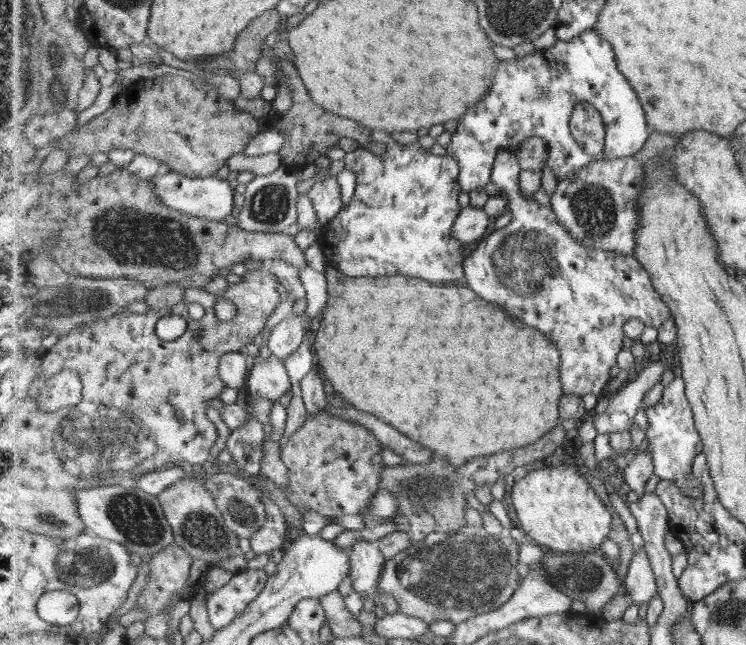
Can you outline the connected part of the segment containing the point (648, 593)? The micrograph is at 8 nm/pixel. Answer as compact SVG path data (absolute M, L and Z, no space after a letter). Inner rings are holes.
M643 546L633 556L625 580L631 604L649 604L655 596L660 596L655 572Z

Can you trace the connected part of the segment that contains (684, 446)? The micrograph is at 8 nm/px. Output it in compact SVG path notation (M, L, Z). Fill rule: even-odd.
M677 377L664 388L661 403L655 407L647 407L648 425L646 437L649 445L645 449L653 453L654 474L661 480L669 481L681 488L685 496L703 498L703 482L694 476L695 456L704 453L702 437L699 435L694 420L694 409L686 395L686 382Z

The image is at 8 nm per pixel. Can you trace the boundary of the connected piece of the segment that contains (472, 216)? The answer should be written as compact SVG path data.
M466 207L462 209L455 221L451 236L459 240L461 244L480 242L491 226L491 218L479 207Z

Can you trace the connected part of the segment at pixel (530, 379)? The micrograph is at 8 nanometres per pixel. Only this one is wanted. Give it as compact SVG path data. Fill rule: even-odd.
M331 264L325 270L325 276L327 277L329 302L316 322L313 337L315 346L313 348L317 352L316 358L319 358L319 364L321 364L323 372L325 372L325 376L331 380L335 390L347 402L351 402L355 408L371 412L371 414L379 416L383 422L389 422L391 426L399 428L401 432L411 434L411 438L415 442L419 442L423 446L429 446L431 450L437 452L436 456L441 456L441 454L447 456L446 459L451 460L456 466L461 465L461 462L465 462L467 458L473 460L475 456L488 457L489 454L495 454L499 450L511 450L511 448L521 448L521 446L533 444L533 442L537 442L539 438L543 438L547 432L551 432L557 426L559 402L561 402L559 396L563 396L563 384L561 384L562 352L559 350L558 345L553 344L543 332L539 332L535 328L529 328L519 320L513 320L503 308L499 308L499 304L491 304L491 302L481 300L471 288L433 286L427 280L407 278L407 276L351 278L351 276L347 276L346 273ZM349 292L357 294L357 300L355 300L353 308L345 308L345 296ZM477 322L479 322L479 326L485 328L483 334L477 334ZM363 380L365 380L365 386L369 386L373 398L363 392Z

